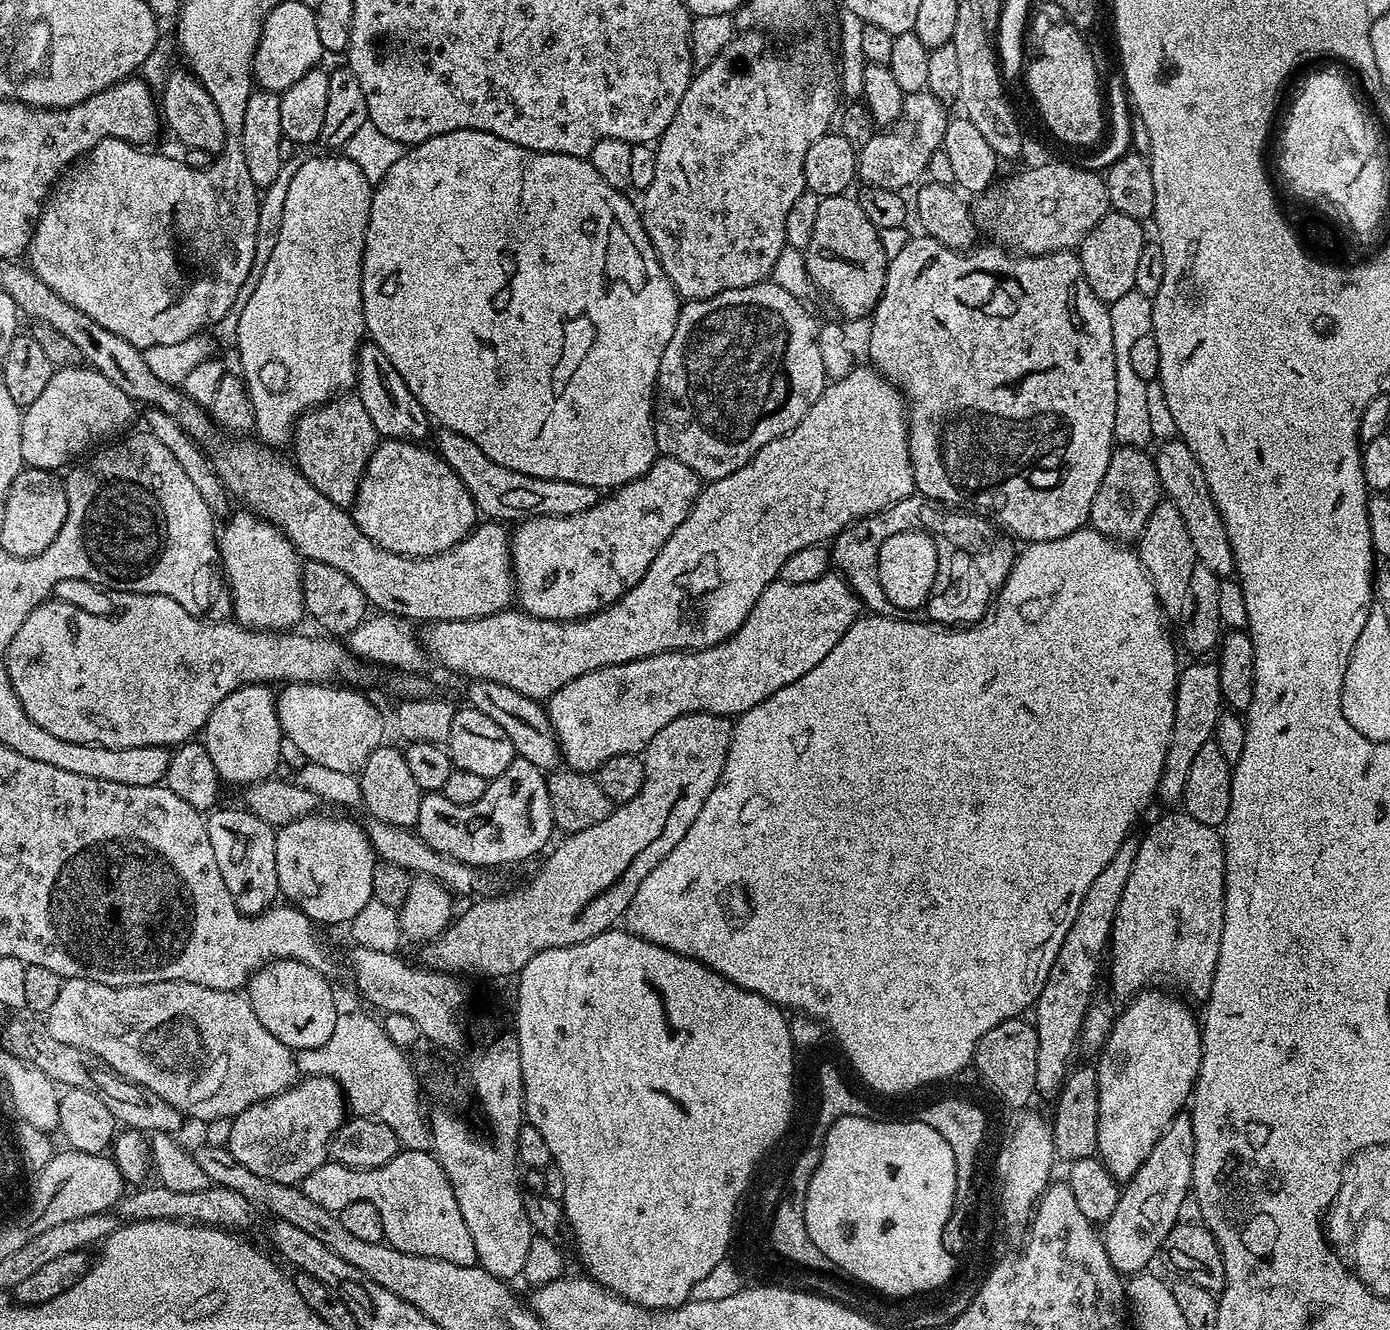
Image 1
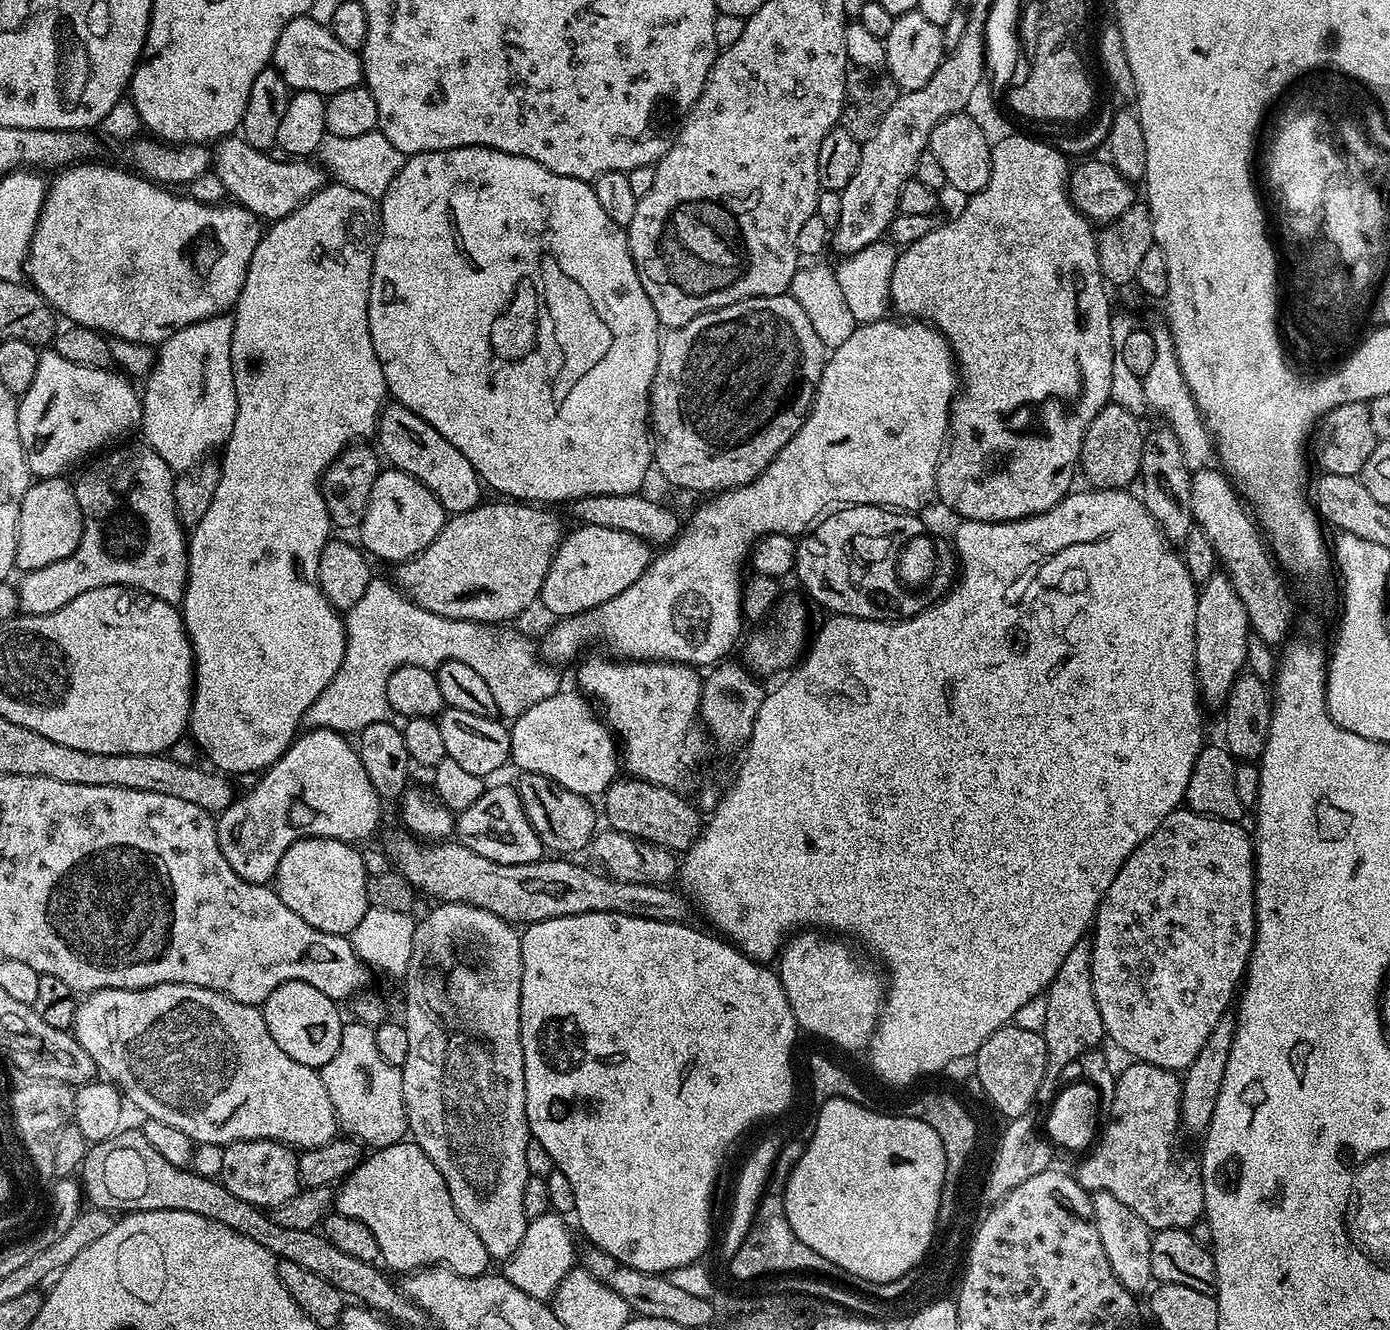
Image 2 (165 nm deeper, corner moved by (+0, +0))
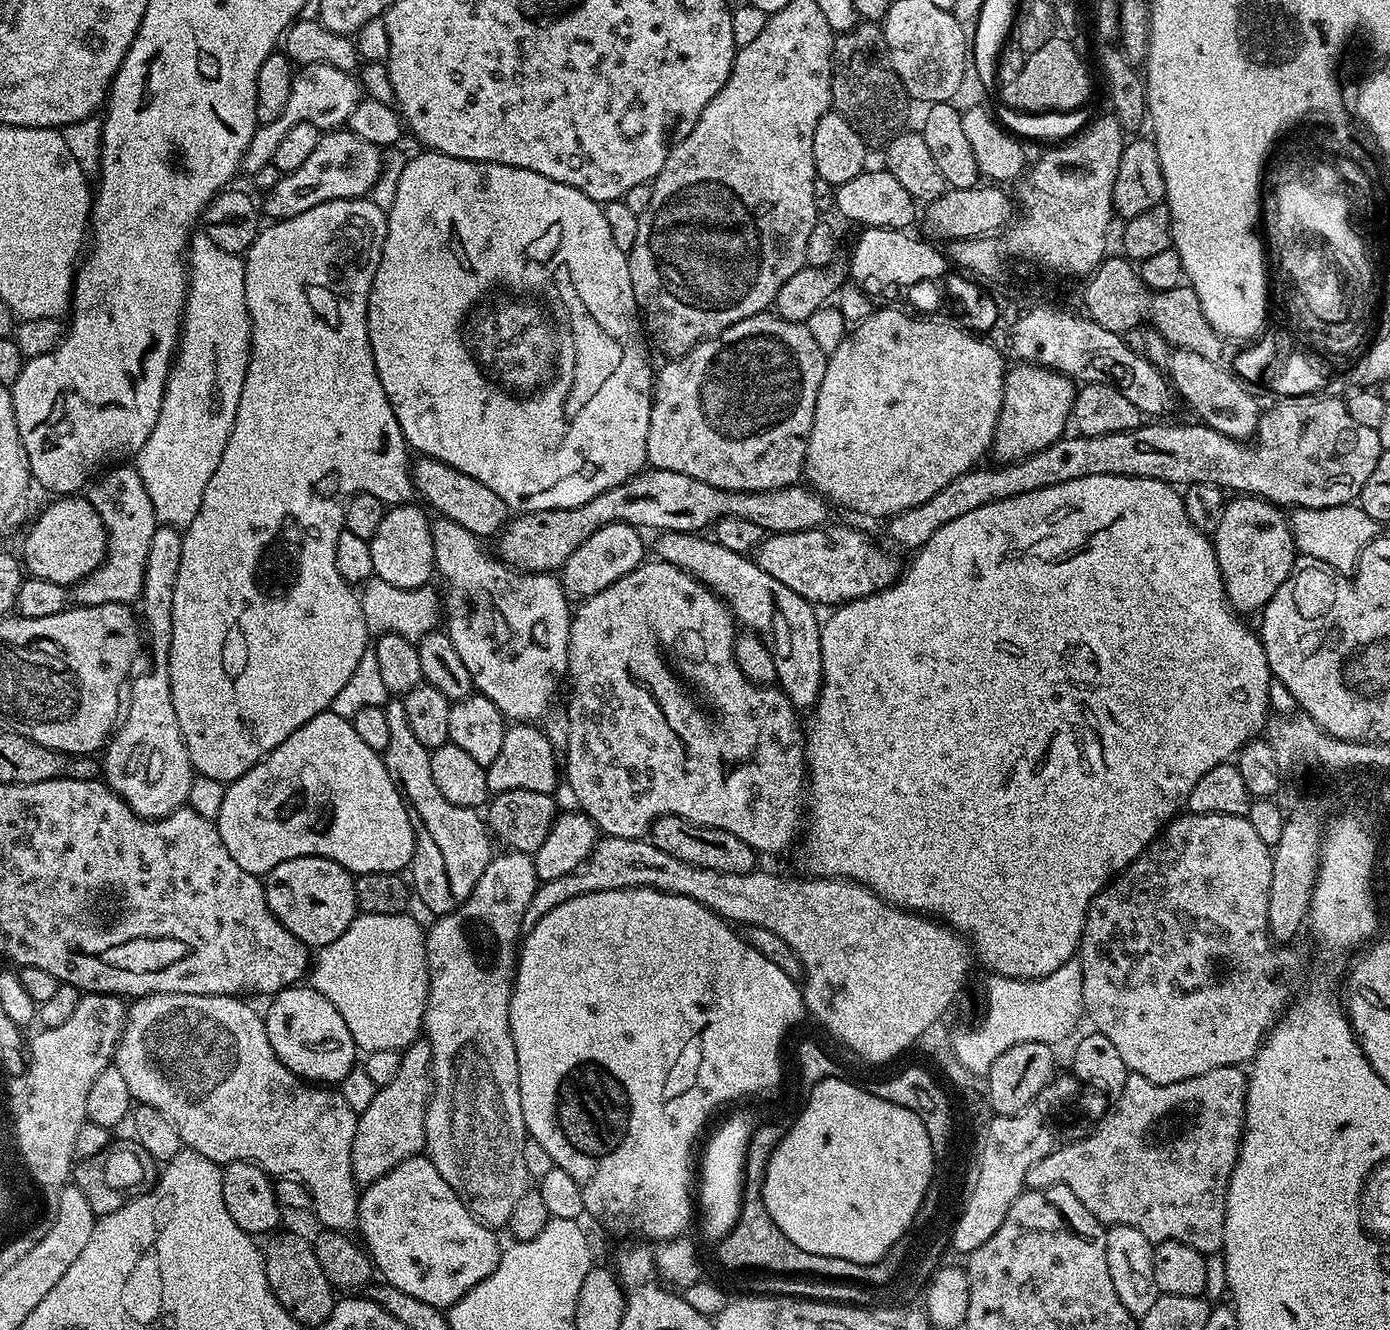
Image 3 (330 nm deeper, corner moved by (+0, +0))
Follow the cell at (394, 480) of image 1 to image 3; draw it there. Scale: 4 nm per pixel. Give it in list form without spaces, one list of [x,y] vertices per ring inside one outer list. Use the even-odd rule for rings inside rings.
[[[409,502],[389,507],[378,526],[378,534],[374,534],[374,538],[368,541],[375,579],[398,588],[427,585],[436,572],[432,526],[429,517],[424,517],[425,509],[415,508],[414,505],[415,503]]]

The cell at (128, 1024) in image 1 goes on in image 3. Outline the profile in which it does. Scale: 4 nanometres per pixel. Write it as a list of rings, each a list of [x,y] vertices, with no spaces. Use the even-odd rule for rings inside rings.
[[[156,992],[153,996],[141,996],[131,1001],[128,1010],[128,1020],[124,1023],[124,1032],[120,1036],[120,1043],[116,1046],[116,1054],[114,1057],[114,1067],[122,1073],[122,1079],[126,1082],[126,1086],[130,1086],[130,1094],[136,1104],[145,1104],[146,1106],[154,1106],[154,1110],[162,1110],[162,1114],[166,1114],[166,1118],[170,1118],[170,1122],[174,1122],[174,1126],[178,1126],[178,1134],[180,1135],[180,1143],[185,1149],[191,1150],[197,1156],[205,1156],[210,1158],[210,1162],[214,1162],[218,1166],[225,1164],[233,1164],[234,1162],[250,1162],[257,1164],[262,1171],[267,1172],[273,1178],[282,1176],[293,1176],[296,1180],[301,1180],[308,1188],[309,1194],[312,1195],[311,1211],[316,1212],[316,1216],[321,1220],[325,1229],[334,1232],[344,1232],[348,1227],[357,1223],[356,1206],[358,1203],[358,1185],[356,1179],[352,1176],[352,1143],[354,1142],[354,1134],[358,1114],[355,1110],[347,1105],[343,1094],[339,1090],[333,1090],[328,1086],[317,1086],[312,1082],[305,1082],[300,1077],[294,1075],[290,1069],[284,1065],[278,1058],[278,1054],[274,1054],[274,1046],[270,1046],[270,1038],[266,1034],[266,1026],[264,1025],[264,1017],[258,1011],[255,1012],[248,1004],[243,1004],[243,999],[234,996],[203,996],[202,994],[178,994],[177,992]]]

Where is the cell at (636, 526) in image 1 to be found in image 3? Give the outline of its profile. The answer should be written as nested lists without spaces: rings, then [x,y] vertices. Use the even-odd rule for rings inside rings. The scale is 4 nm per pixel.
[[[607,524],[602,526],[602,530],[590,534],[590,538],[586,538],[586,542],[582,542],[582,546],[578,546],[578,550],[574,550],[564,563],[562,583],[565,596],[583,602],[640,567],[646,560],[644,540],[640,536],[643,535],[630,524]]]

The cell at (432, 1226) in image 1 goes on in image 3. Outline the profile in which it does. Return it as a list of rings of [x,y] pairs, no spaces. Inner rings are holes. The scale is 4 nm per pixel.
[[[417,1154],[406,1158],[401,1164],[395,1164],[391,1170],[385,1176],[379,1176],[373,1184],[367,1185],[359,1193],[358,1203],[356,1206],[356,1218],[358,1221],[358,1229],[364,1235],[362,1239],[363,1247],[366,1249],[369,1256],[372,1257],[372,1263],[375,1271],[380,1272],[382,1275],[383,1283],[394,1286],[398,1290],[402,1290],[402,1294],[410,1294],[414,1298],[418,1298],[421,1302],[426,1302],[430,1306],[441,1310],[447,1310],[452,1305],[457,1304],[471,1288],[478,1286],[482,1281],[490,1274],[494,1274],[494,1270],[500,1264],[500,1254],[502,1251],[502,1244],[496,1241],[496,1236],[491,1227],[486,1224],[481,1224],[471,1212],[468,1211],[468,1207],[463,1204],[458,1198],[458,1194],[454,1189],[446,1182],[446,1178],[442,1178],[442,1174],[438,1174],[438,1170],[434,1166],[434,1162],[429,1160],[427,1155]]]

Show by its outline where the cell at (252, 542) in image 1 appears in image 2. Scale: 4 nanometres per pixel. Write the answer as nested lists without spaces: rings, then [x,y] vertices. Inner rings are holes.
[[[335,182],[325,183],[323,188],[319,188],[309,200],[304,204],[299,204],[293,210],[291,216],[285,216],[284,219],[275,221],[271,225],[272,228],[261,235],[260,241],[257,242],[257,249],[254,250],[253,257],[250,258],[249,269],[246,270],[245,284],[242,286],[241,294],[234,305],[234,334],[232,335],[232,369],[234,370],[234,386],[236,387],[236,417],[234,418],[234,426],[232,433],[222,445],[222,453],[224,457],[219,457],[218,463],[220,466],[220,481],[218,482],[218,490],[214,490],[214,502],[210,502],[210,506],[206,509],[206,514],[202,514],[202,522],[198,522],[196,527],[191,529],[190,539],[188,542],[188,581],[186,582],[186,590],[184,591],[184,603],[182,605],[182,615],[184,618],[184,629],[188,631],[188,637],[192,643],[192,659],[194,661],[194,687],[192,690],[192,719],[190,721],[190,736],[195,740],[197,749],[201,753],[208,755],[208,760],[213,769],[219,770],[224,774],[233,774],[232,772],[256,772],[255,774],[263,773],[264,769],[268,768],[275,762],[280,755],[287,750],[292,741],[296,739],[301,731],[300,723],[302,716],[313,706],[315,699],[322,694],[326,686],[331,682],[339,667],[342,666],[343,654],[347,646],[347,638],[345,636],[345,621],[342,619],[341,613],[330,606],[330,602],[326,602],[326,594],[322,594],[320,583],[318,582],[318,558],[322,554],[322,546],[330,538],[328,531],[333,531],[334,525],[328,511],[326,510],[326,502],[324,495],[320,489],[320,485],[324,479],[324,471],[336,459],[344,453],[346,448],[352,447],[357,442],[367,441],[369,438],[376,435],[376,424],[380,420],[380,411],[384,408],[386,397],[388,396],[388,387],[386,386],[386,378],[382,374],[382,362],[378,362],[378,354],[374,354],[374,342],[370,338],[370,322],[368,321],[368,303],[370,302],[370,282],[372,281],[372,267],[374,266],[374,258],[376,252],[376,244],[380,241],[380,209],[377,201],[370,199],[366,194],[358,194],[358,190],[350,190],[350,186],[345,184],[337,184]]]

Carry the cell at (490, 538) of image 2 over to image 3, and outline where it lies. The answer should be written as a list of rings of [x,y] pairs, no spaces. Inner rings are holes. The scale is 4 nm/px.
[[[648,466],[634,473],[626,482],[590,498],[590,502],[577,508],[525,512],[509,519],[495,541],[495,551],[505,564],[521,572],[552,574],[563,569],[570,554],[574,554],[590,534],[602,530],[602,526],[607,524],[630,524],[637,530],[656,528],[657,533],[700,534],[708,523],[709,527],[724,516],[737,516],[762,526],[765,534],[801,532],[821,527],[829,519],[828,507],[830,504],[825,497],[800,482],[761,492],[727,492],[718,486],[698,482],[698,478],[690,478],[690,474]]]

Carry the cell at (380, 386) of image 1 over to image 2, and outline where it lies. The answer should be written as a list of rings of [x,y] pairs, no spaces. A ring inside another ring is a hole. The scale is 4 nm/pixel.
[[[395,402],[385,403],[376,424],[375,439],[380,440],[378,448],[383,459],[391,467],[418,478],[418,482],[422,482],[422,486],[429,488],[434,498],[438,498],[445,513],[465,512],[481,503],[482,481],[474,466],[470,466],[466,454],[462,454],[458,446],[450,446],[450,442],[446,442],[446,438],[442,438],[430,422],[418,418],[414,410],[406,410],[406,406]]]

